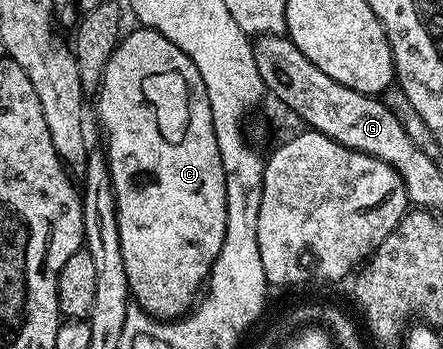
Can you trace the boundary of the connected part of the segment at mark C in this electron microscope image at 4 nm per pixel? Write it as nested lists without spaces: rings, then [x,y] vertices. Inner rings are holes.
[[[136,28],[133,34],[125,33],[121,37],[116,51],[110,56],[104,69],[104,80],[100,83],[94,101],[96,114],[100,117],[100,126],[108,137],[108,150],[106,149],[108,171],[112,177],[112,191],[116,197],[118,240],[122,244],[122,264],[126,264],[126,280],[131,297],[135,305],[145,310],[152,318],[161,320],[183,318],[197,305],[198,295],[209,281],[212,265],[216,263],[216,257],[222,252],[222,244],[226,240],[226,176],[222,172],[222,156],[218,156],[218,140],[214,136],[214,120],[210,116],[210,100],[206,96],[206,84],[202,84],[198,68],[194,68],[190,56],[186,56],[182,48],[166,40],[166,36],[162,36],[157,30]]]

